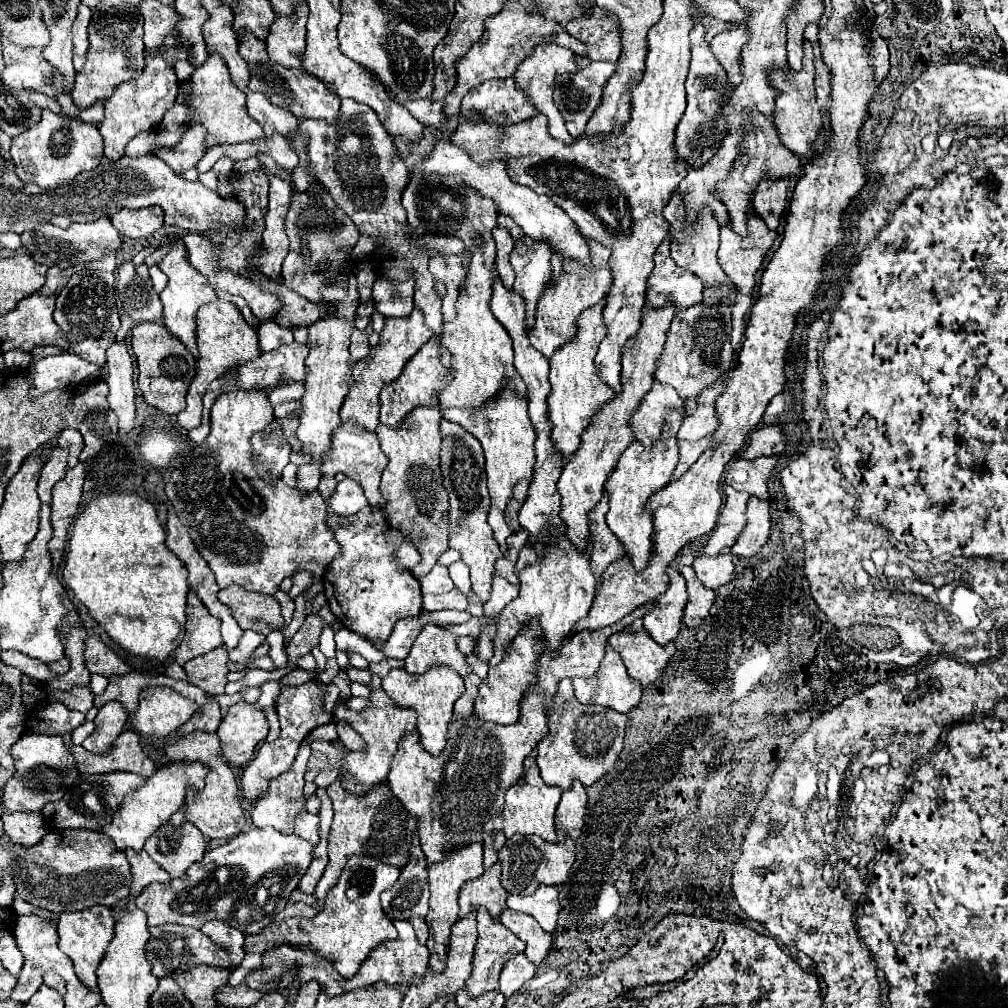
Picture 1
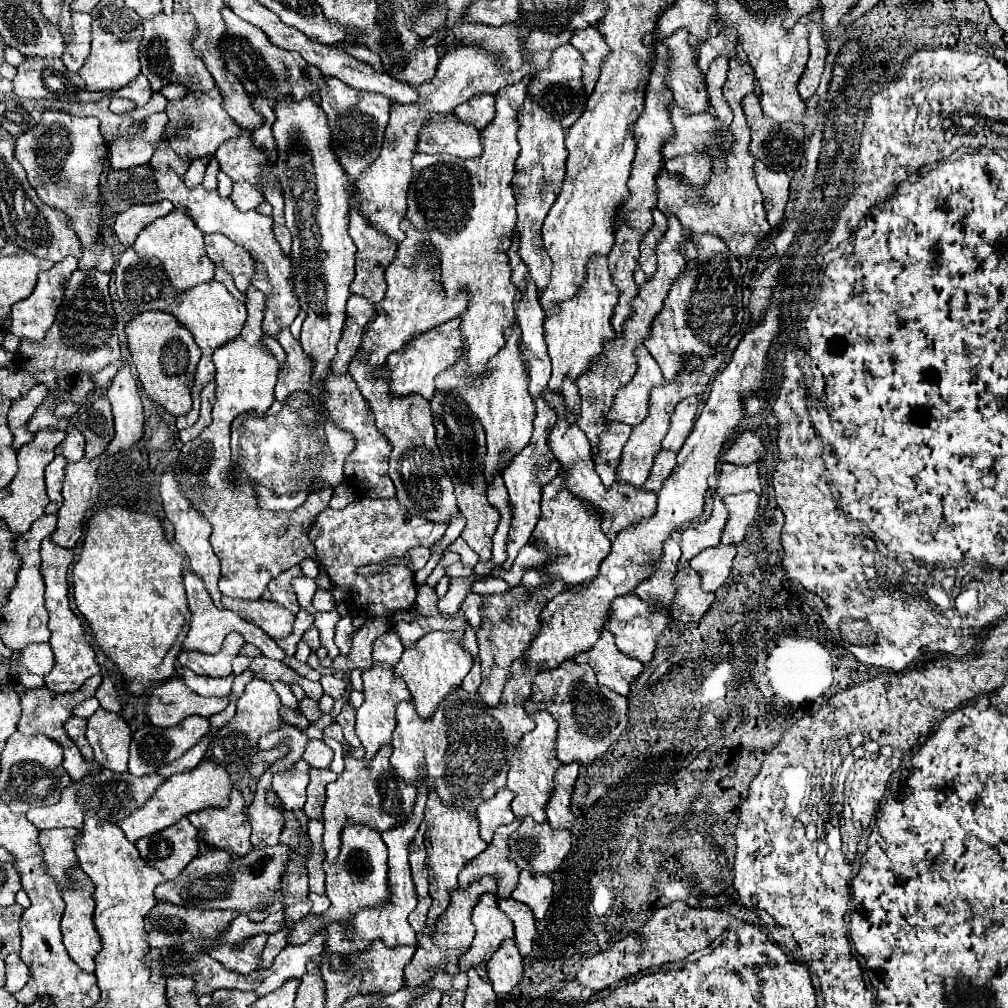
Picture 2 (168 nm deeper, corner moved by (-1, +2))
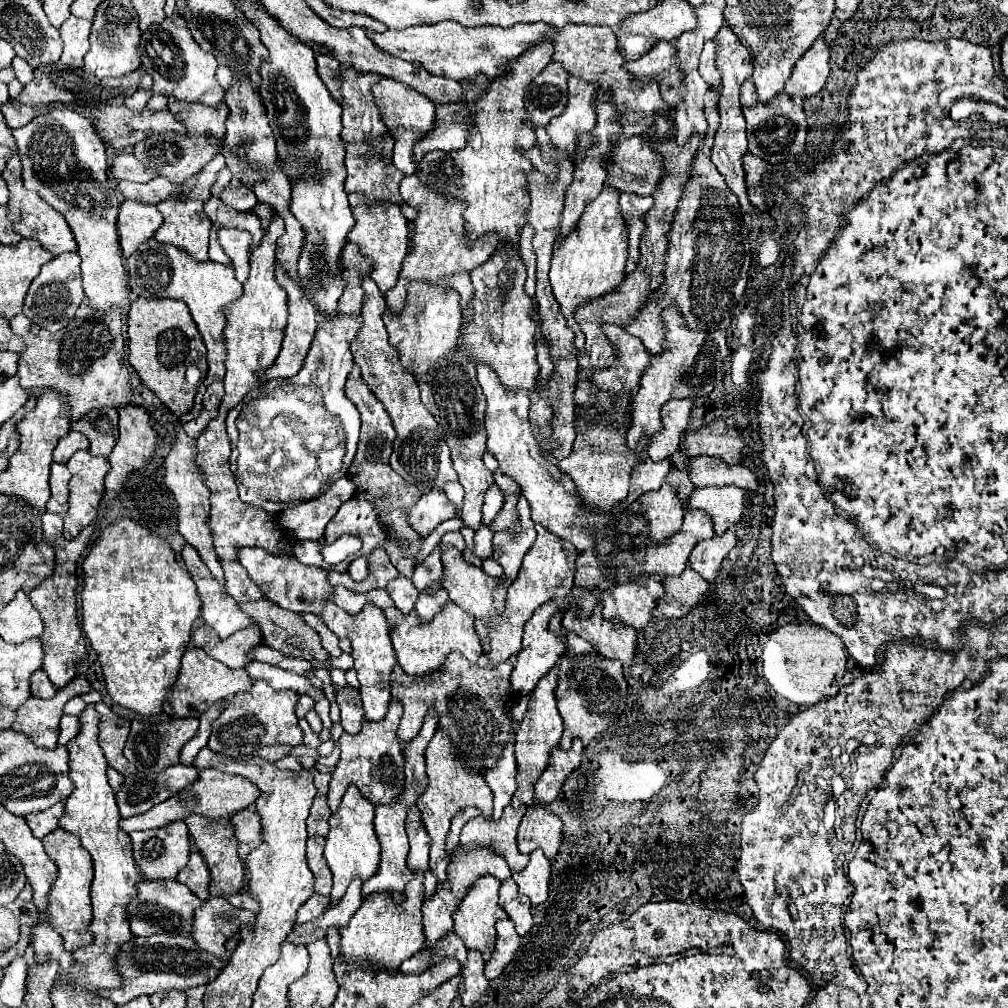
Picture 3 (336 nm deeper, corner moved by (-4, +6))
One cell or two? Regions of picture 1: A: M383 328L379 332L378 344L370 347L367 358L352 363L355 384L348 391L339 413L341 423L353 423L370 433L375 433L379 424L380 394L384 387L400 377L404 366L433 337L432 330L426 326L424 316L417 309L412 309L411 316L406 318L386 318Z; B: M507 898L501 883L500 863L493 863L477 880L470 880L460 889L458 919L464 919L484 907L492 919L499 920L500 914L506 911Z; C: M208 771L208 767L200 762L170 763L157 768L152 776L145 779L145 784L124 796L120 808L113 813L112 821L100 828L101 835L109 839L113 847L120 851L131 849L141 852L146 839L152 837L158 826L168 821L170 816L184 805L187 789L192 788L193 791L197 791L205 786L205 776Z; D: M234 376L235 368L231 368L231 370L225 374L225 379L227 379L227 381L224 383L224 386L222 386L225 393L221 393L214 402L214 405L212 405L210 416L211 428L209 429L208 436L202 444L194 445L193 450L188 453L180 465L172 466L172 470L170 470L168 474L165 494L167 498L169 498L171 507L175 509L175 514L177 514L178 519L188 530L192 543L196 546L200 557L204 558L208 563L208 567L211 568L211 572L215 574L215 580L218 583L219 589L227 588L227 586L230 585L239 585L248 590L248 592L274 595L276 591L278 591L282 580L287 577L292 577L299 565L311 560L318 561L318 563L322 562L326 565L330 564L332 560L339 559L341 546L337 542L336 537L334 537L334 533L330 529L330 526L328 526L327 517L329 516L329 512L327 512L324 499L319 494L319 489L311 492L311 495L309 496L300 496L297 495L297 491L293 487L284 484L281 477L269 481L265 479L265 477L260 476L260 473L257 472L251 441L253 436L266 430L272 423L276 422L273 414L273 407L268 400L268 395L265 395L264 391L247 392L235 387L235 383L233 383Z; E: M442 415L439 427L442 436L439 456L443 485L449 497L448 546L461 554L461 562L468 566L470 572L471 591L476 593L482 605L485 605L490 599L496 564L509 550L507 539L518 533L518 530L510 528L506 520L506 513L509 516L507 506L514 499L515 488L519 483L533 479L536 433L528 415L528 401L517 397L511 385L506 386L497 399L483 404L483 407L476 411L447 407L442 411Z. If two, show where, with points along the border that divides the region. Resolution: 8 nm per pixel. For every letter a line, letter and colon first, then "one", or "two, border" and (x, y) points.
A: one
B: one
C: one
D: one
E: two, border (443, 419), (457, 422), (480, 444), (489, 497), (486, 520), (503, 554)

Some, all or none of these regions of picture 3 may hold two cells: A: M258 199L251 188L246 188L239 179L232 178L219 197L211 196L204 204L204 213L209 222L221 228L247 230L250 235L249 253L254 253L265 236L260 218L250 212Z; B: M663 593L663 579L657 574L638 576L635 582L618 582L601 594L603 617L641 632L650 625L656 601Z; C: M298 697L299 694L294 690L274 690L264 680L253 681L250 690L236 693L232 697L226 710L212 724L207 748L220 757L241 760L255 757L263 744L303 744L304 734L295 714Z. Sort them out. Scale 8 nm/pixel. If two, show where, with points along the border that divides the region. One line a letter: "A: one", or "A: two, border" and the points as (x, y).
A: two, border (219, 197), (225, 203), (239, 210), (249, 211)
B: one
C: one

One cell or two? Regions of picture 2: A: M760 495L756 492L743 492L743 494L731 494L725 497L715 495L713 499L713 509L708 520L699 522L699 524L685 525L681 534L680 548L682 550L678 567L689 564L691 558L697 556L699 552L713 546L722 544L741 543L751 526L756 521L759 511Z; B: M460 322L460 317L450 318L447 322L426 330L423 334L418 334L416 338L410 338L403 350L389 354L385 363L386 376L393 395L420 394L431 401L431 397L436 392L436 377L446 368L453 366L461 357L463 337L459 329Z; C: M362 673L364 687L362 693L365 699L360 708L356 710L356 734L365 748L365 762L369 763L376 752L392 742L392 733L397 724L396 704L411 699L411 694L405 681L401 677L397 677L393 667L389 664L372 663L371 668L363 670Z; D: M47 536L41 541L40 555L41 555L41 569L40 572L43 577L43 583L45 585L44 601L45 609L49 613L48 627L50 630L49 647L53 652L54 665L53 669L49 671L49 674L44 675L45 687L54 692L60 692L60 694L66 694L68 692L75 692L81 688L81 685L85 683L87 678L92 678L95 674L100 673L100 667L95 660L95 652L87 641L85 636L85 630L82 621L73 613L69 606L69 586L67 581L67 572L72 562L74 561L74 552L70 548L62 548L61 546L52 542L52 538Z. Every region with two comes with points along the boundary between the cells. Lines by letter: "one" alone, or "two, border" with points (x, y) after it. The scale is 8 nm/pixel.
A: two, border (722, 497), (722, 502), (728, 512), (728, 518), (720, 532), (720, 542)
B: one
C: one
D: one

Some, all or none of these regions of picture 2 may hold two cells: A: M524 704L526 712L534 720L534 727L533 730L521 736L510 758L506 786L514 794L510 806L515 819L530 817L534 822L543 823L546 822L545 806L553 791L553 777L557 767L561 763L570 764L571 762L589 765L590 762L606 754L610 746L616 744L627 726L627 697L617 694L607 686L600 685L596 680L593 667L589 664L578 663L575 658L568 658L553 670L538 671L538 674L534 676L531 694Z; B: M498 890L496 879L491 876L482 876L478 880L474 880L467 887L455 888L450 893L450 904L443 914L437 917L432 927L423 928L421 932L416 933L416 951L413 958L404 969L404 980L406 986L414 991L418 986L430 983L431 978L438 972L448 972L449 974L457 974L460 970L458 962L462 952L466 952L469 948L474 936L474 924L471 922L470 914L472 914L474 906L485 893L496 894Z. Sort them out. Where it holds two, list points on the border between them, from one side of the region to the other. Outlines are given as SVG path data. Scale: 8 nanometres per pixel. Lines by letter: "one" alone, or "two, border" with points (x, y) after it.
A: two, border (529, 713), (536, 709), (544, 709), (557, 722), (555, 753), (561, 762)
B: one

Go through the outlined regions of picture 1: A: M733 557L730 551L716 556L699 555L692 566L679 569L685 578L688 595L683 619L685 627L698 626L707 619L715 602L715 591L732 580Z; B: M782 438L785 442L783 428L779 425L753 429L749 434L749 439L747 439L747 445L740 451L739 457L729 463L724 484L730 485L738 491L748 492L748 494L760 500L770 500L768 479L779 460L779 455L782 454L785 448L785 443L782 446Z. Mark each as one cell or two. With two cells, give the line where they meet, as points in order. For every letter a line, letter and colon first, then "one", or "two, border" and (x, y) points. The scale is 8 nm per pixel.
A: two, border (692, 566), (699, 581), (705, 587), (714, 591)
B: two, border (778, 455), (760, 456), (754, 459), (739, 457)

